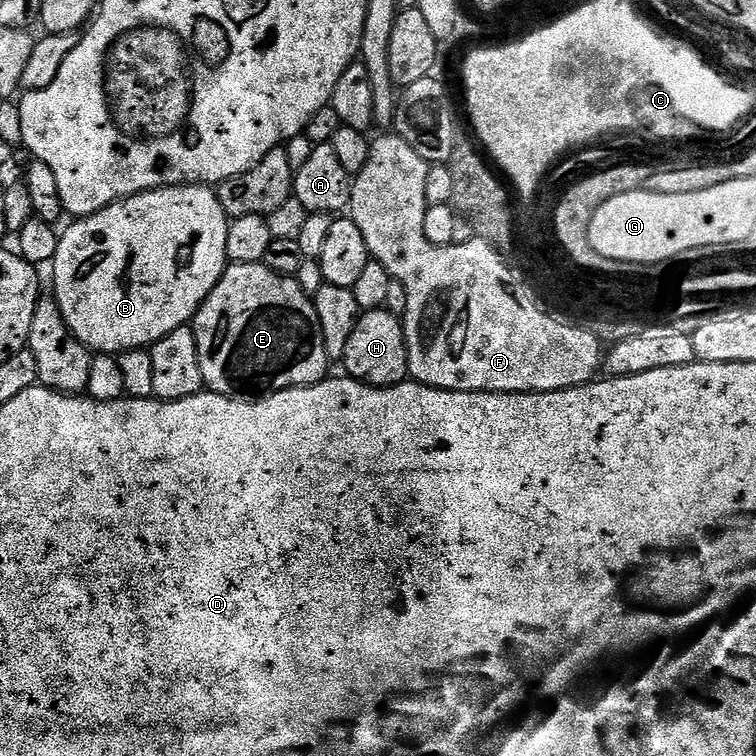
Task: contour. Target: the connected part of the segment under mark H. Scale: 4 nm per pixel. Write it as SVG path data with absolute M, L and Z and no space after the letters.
M387 310L364 312L354 326L354 334L350 334L350 342L346 342L342 367L351 379L372 388L392 388L405 383L409 379L408 347L401 317Z

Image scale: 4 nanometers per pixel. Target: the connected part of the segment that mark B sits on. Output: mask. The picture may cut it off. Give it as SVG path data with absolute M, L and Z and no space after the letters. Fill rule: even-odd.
M179 184L169 188L155 188L149 192L139 192L137 196L108 204L94 214L73 219L71 223L72 225L65 232L59 233L58 250L50 265L52 284L56 287L54 299L57 306L62 310L62 318L68 329L72 331L75 340L82 342L96 354L119 354L135 348L148 350L151 349L153 344L158 343L162 338L166 338L166 334L170 334L170 330L178 330L191 325L192 321L196 319L202 302L206 302L210 290L214 290L214 286L218 286L225 268L230 263L226 254L226 234L228 233L230 218L222 210L215 191L202 184Z

